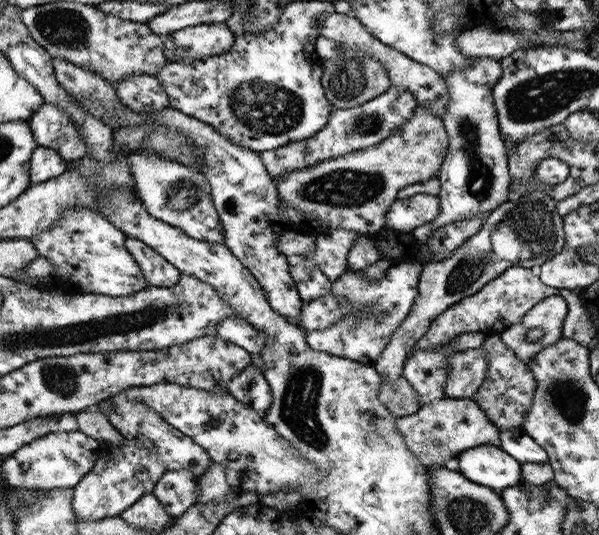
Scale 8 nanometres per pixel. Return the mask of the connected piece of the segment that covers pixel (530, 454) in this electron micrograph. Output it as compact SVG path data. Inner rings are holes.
M513 428L500 433L500 449L521 464L543 464L548 455L533 438L524 433L524 428Z

